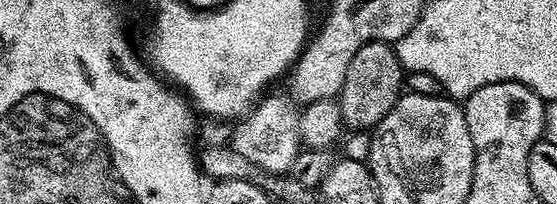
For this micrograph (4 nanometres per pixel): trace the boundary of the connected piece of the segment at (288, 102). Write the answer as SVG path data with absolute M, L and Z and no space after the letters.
M269 94L262 97L251 112L234 125L236 128L229 140L231 150L253 166L273 174L290 171L302 147L299 113L298 105L288 95Z

